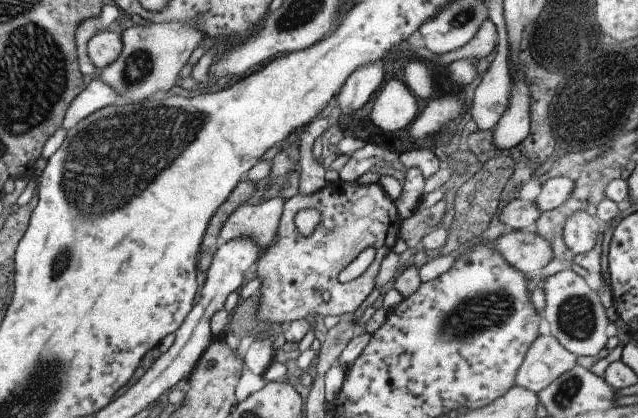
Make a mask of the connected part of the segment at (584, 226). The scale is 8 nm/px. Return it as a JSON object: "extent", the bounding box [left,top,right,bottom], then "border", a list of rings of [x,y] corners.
{"extent":[564,211,603,255],"border":[[[579,211],[567,219],[564,226],[564,243],[576,255],[589,252],[603,230],[603,224],[596,216]]]}

